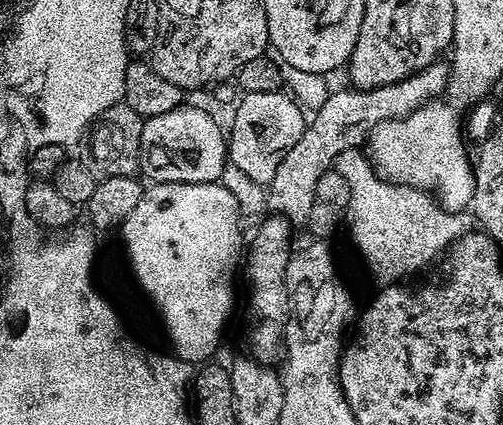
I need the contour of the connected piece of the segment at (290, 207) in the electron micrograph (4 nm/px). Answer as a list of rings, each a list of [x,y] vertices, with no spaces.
[[[436,63],[434,65],[427,65],[421,72],[412,73],[410,77],[401,79],[397,83],[389,83],[385,87],[377,87],[376,89],[346,87],[347,89],[337,90],[336,88],[333,92],[330,92],[324,105],[314,110],[313,116],[315,118],[312,121],[310,118],[306,122],[301,139],[297,139],[293,143],[293,147],[289,147],[289,151],[279,158],[274,168],[275,174],[273,175],[273,179],[269,182],[268,189],[271,190],[267,193],[267,205],[271,209],[268,210],[286,217],[288,221],[296,226],[308,224],[313,199],[315,198],[317,179],[321,179],[321,175],[328,172],[334,166],[336,159],[343,153],[359,147],[362,141],[364,144],[365,138],[370,134],[374,125],[387,121],[390,117],[401,117],[404,113],[411,112],[420,103],[428,100],[432,95],[438,94],[446,86],[448,76],[448,66],[443,63]]]

